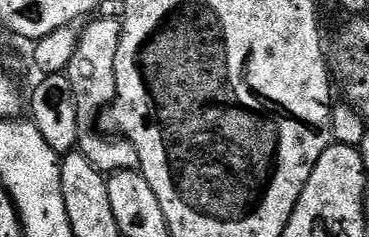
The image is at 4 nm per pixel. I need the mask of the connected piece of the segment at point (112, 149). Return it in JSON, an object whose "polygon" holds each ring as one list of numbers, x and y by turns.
{"polygon":[[99,17,93,18,86,26,86,29,83,28,81,34,78,37,78,44,76,45,76,53,72,57,72,61,65,69,66,80,70,82,72,85,72,93,74,94,74,100,76,101,76,105,78,106,78,145,77,150,82,152,84,157,88,157,88,161,92,161,92,165,96,170,102,172,103,175,109,177,115,175,118,171,137,171,139,170,140,164,138,162,138,154,136,153,136,149,131,145,129,139,124,139,121,137,115,137,113,134,105,133,106,135,101,135,100,132,94,128,94,122,99,122,100,116,109,108,110,104,113,103,116,98,116,53,120,49,120,37,122,36,122,21,121,18,115,17,115,19,98,19]]}

